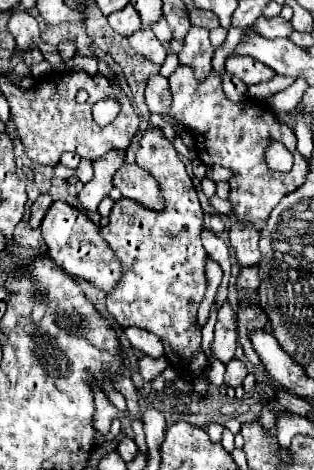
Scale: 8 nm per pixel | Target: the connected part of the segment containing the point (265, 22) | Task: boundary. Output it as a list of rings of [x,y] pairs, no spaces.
[[[260,16],[252,26],[264,38],[288,38],[290,32],[294,30],[292,24],[288,20],[284,20],[282,16],[274,16],[274,18]]]

